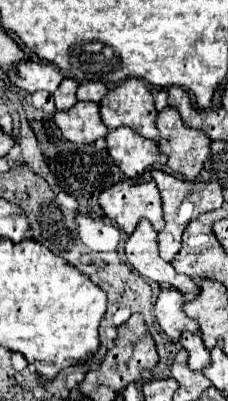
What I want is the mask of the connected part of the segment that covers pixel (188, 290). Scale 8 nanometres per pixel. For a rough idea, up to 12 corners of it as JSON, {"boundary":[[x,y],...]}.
{"boundary":[[142,220],[126,242],[126,260],[148,280],[178,288],[200,286],[158,254],[156,230]]}

